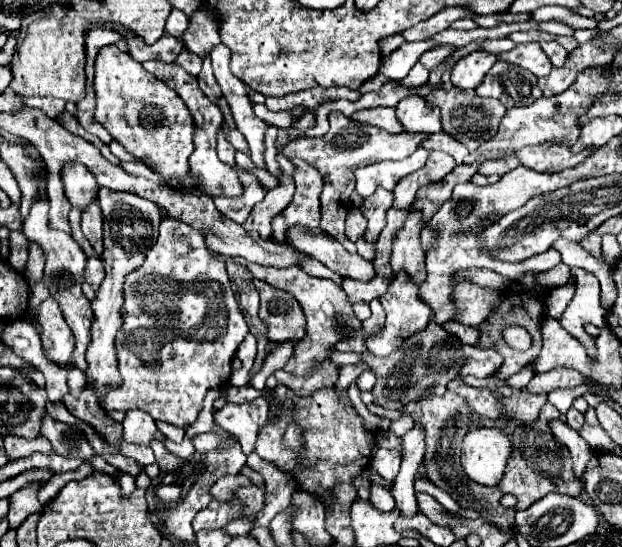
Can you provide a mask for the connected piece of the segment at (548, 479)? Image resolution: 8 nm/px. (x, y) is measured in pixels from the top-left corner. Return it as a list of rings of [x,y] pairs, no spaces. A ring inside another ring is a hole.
[[[545,404],[541,410],[541,416],[537,418],[537,422],[533,424],[523,424],[517,426],[513,436],[513,444],[515,450],[507,462],[505,468],[505,476],[499,484],[499,488],[505,494],[513,494],[517,496],[517,510],[527,510],[533,502],[537,502],[539,498],[557,492],[557,494],[567,494],[567,496],[579,496],[583,490],[581,480],[577,480],[573,476],[573,468],[571,468],[571,456],[569,450],[565,448],[565,444],[561,444],[549,430],[549,422],[551,418],[561,416],[561,412],[553,406],[553,404]]]

